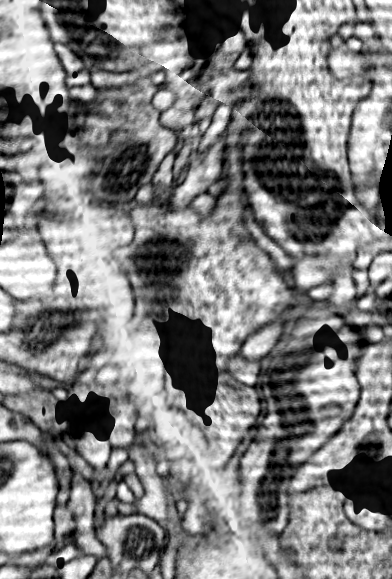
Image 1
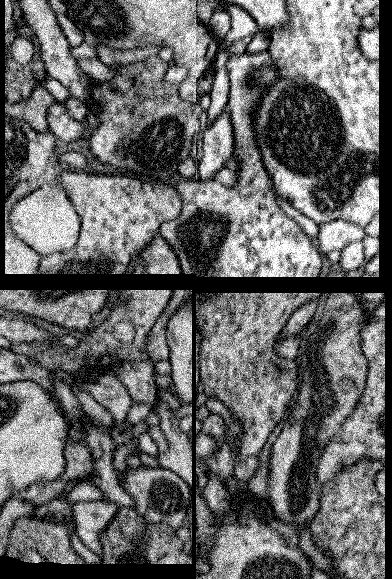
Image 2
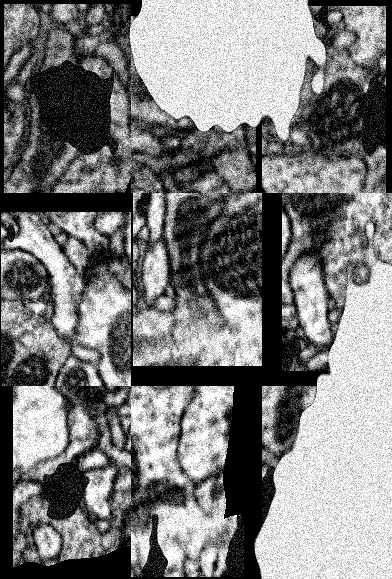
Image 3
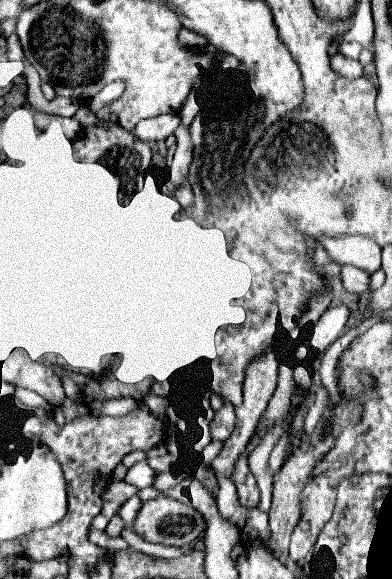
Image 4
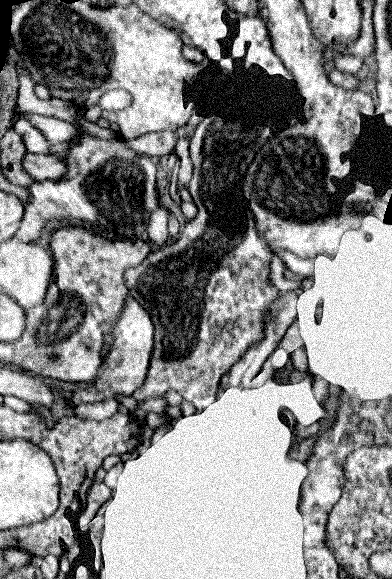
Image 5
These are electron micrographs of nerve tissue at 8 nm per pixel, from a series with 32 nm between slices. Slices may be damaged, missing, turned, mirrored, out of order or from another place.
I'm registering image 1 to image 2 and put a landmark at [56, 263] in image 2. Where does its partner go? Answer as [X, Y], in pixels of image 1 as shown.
[36, 311]

